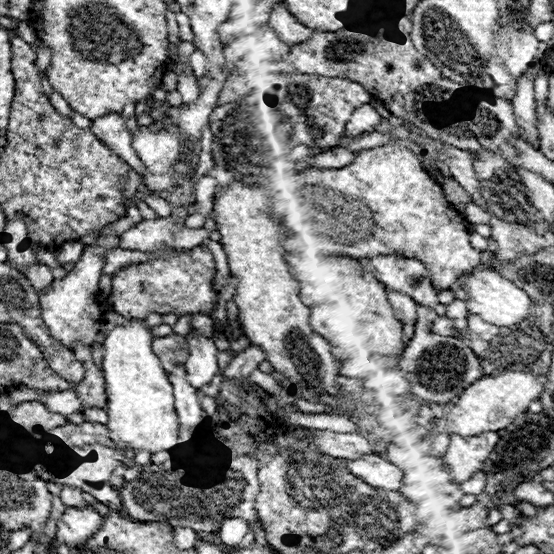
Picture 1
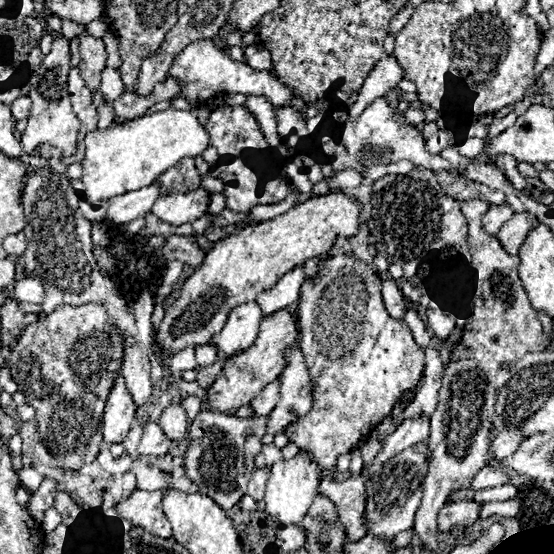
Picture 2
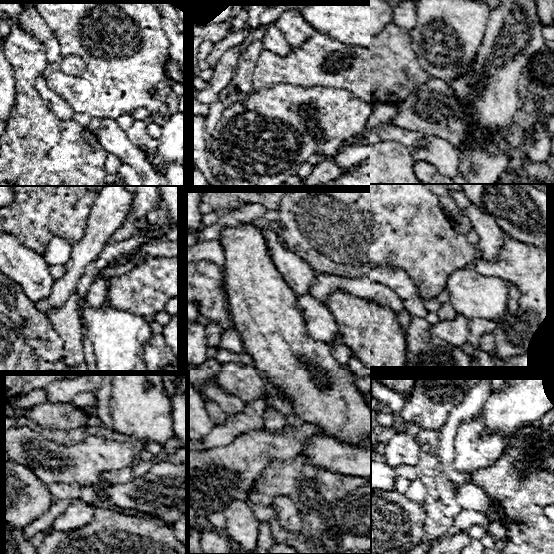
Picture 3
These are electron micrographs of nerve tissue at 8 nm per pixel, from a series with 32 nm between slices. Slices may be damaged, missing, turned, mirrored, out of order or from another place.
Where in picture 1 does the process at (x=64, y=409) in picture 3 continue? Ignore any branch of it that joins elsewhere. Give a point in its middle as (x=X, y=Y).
(x=27, y=415)

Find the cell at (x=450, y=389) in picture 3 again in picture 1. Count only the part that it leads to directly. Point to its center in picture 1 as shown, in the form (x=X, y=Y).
(x=440, y=370)

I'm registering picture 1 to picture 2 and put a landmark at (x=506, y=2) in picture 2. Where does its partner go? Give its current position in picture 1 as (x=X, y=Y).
(x=65, y=0)

